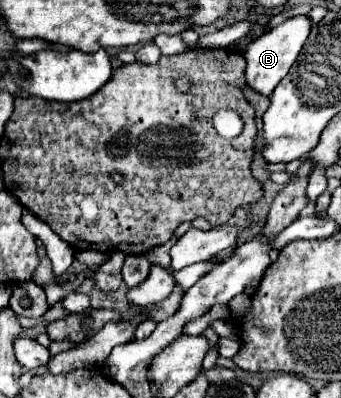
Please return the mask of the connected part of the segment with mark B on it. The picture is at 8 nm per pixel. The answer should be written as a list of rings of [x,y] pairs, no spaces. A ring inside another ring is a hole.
[[[292,17],[284,23],[280,23],[278,27],[274,27],[272,31],[264,33],[262,37],[258,37],[256,41],[252,41],[248,47],[238,47],[238,45],[232,45],[230,49],[232,51],[238,51],[244,59],[246,59],[246,83],[252,91],[260,93],[260,95],[270,95],[274,91],[274,87],[288,75],[290,67],[294,65],[308,33],[310,33],[310,19],[308,17]]]

